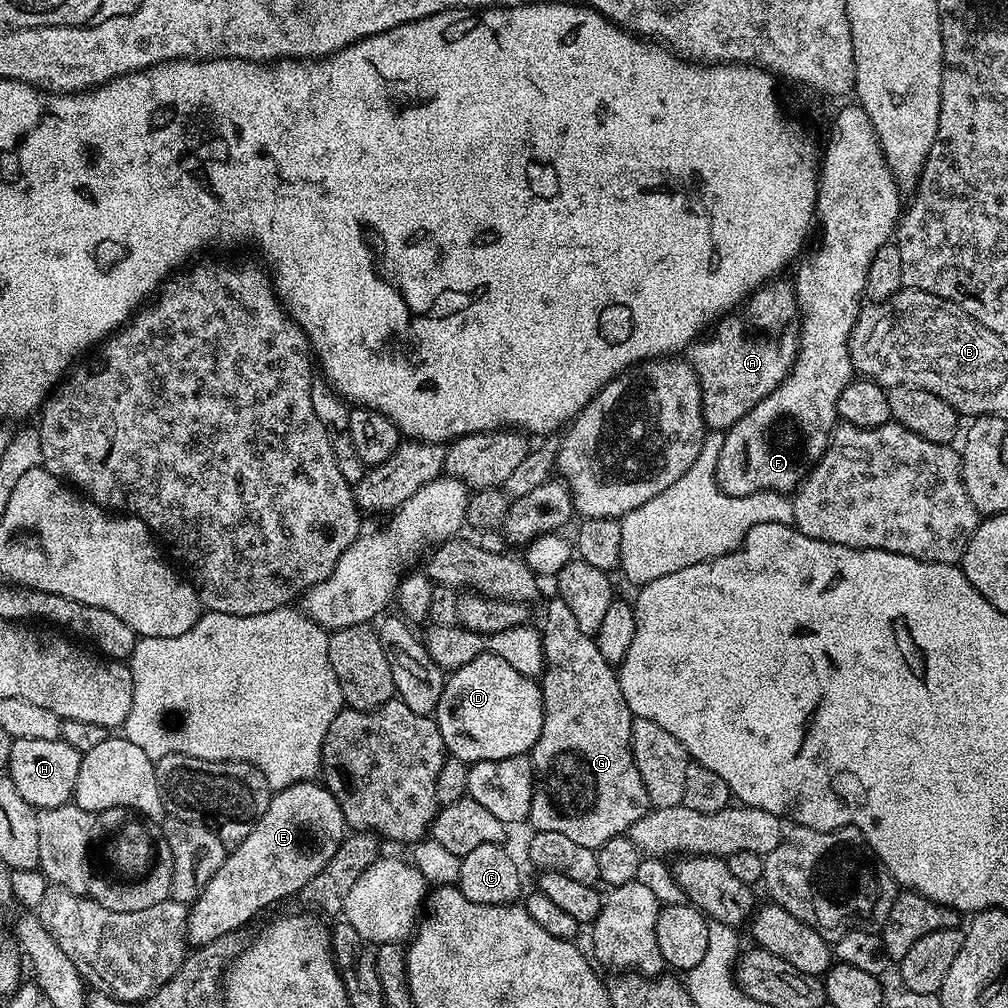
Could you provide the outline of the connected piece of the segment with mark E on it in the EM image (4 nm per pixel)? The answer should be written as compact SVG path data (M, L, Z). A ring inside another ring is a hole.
M304 780L300 784L295 784L289 788L279 789L273 795L272 800L268 803L266 814L262 814L262 818L254 826L254 830L250 830L250 834L246 834L246 838L241 844L236 845L225 855L222 866L218 870L218 874L214 874L214 878L210 878L210 882L206 886L206 890L202 892L200 897L196 899L195 904L191 905L188 910L188 943L192 946L201 944L209 944L218 938L222 938L228 932L235 932L243 929L243 924L248 924L263 908L268 908L271 904L276 904L279 900L284 900L287 896L295 897L303 888L322 871L330 862L330 858L334 858L334 854L339 850L340 844L346 835L346 825L344 815L342 814L342 806L338 806L338 802L334 798L334 794L330 794L330 790L324 787L323 783Z

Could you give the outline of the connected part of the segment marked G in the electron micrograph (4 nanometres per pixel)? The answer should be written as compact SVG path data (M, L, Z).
M553 598L544 608L544 624L539 625L544 646L544 671L539 681L544 699L542 734L531 750L532 771L536 785L532 788L532 805L528 820L537 832L554 830L587 848L598 849L610 838L623 836L638 818L650 811L642 774L634 766L632 753L632 721L626 698L622 698L617 669L602 658L595 639L588 636L574 619L566 602Z

